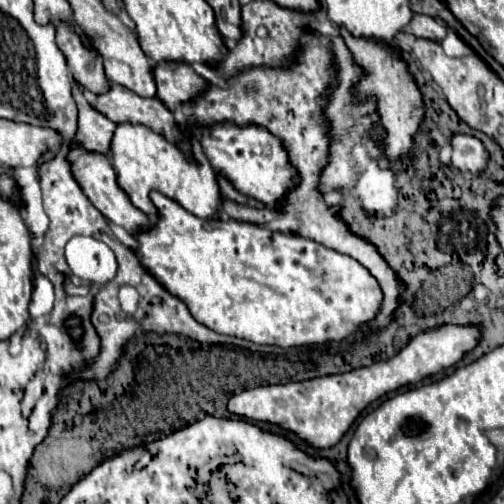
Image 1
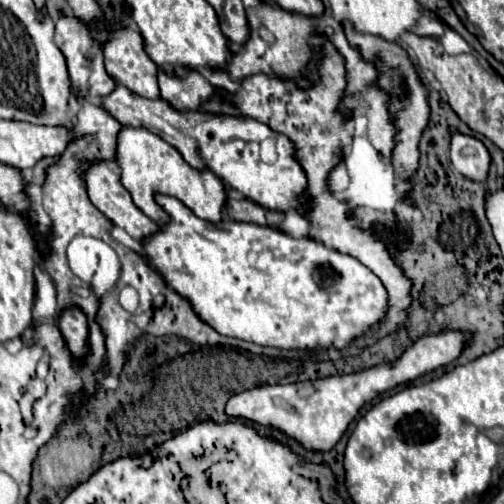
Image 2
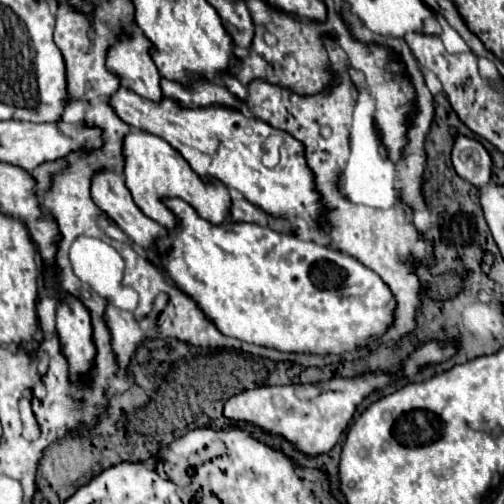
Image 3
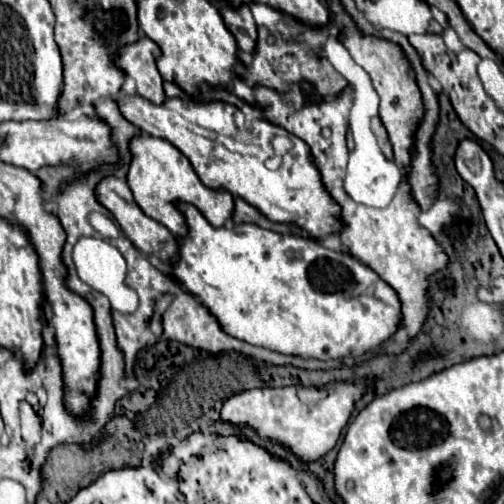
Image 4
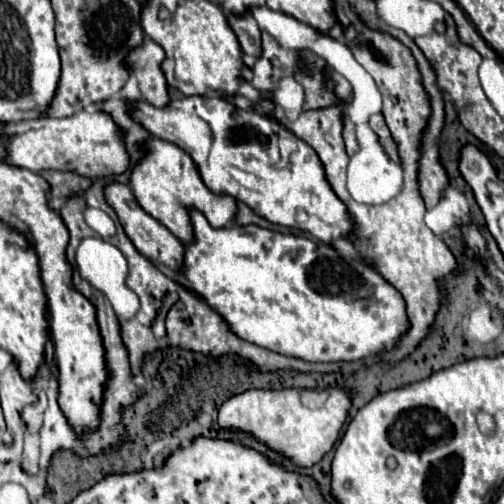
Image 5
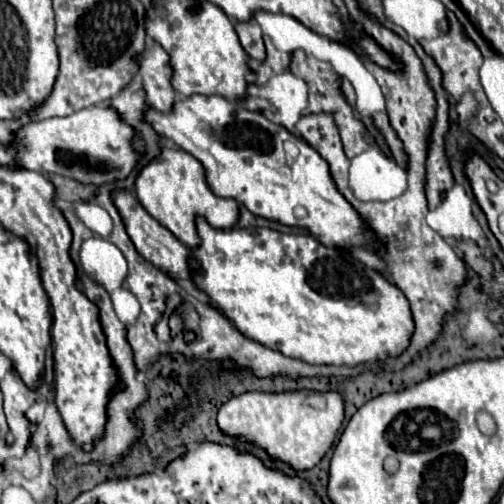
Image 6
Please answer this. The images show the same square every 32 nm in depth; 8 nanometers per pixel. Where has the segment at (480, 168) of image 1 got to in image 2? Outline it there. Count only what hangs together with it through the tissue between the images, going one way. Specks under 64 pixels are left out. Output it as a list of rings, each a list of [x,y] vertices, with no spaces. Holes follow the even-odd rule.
[[[456,134],[452,138],[452,164],[456,172],[468,180],[486,180],[490,168],[490,154],[484,144],[472,136]]]

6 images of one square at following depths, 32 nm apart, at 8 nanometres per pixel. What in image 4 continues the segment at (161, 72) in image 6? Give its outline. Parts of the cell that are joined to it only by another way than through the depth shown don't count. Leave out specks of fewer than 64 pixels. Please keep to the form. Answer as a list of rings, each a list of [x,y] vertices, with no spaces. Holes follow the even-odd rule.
[[[140,32],[140,40],[136,44],[120,48],[116,60],[116,66],[136,80],[138,94],[150,100],[152,104],[162,104],[166,100],[162,86],[164,78],[156,68],[158,58],[160,58],[160,48]]]

